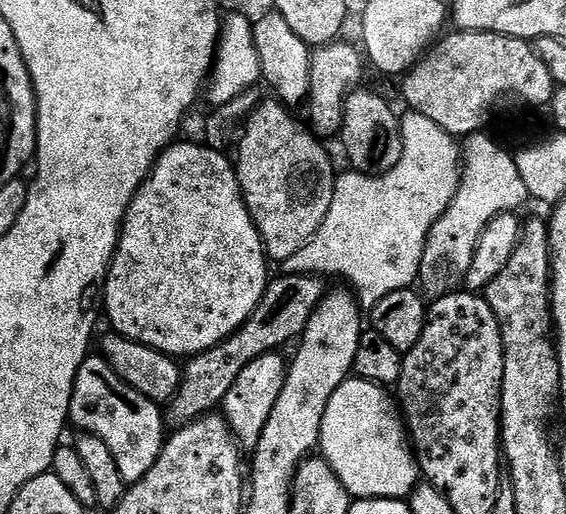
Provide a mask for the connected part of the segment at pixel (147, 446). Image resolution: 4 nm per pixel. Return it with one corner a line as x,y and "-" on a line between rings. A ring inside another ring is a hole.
100,354
87,355
76,374
69,423
82,428
78,430
83,433
100,438
100,442
112,450
112,458
116,458
116,466
120,466
120,474
127,486
140,482
140,478
152,470
168,439
163,409
144,398
144,394
132,390
132,386
128,386
128,382
124,382

